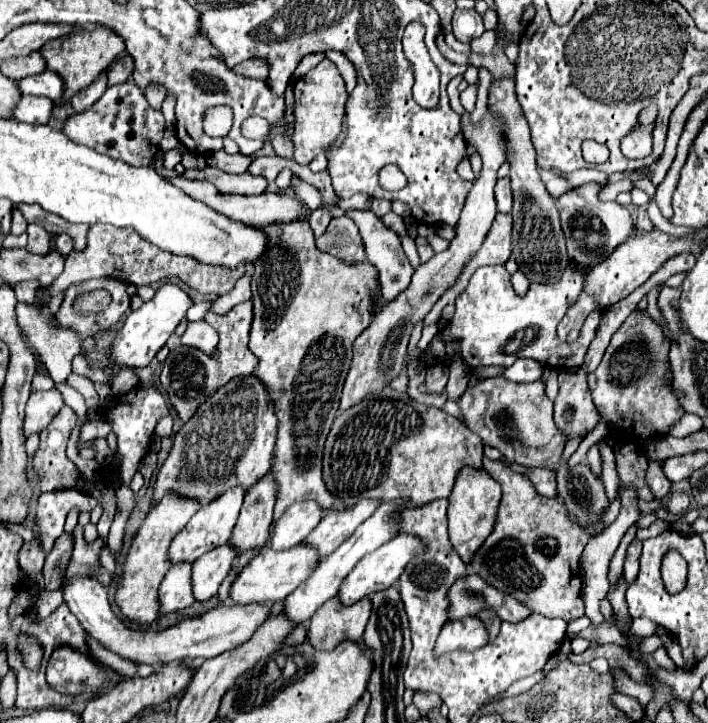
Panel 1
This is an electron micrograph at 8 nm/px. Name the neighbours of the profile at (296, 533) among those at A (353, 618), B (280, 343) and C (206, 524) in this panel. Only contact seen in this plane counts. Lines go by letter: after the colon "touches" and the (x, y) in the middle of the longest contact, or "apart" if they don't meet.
A: apart
B: touches (302, 501)
C: apart

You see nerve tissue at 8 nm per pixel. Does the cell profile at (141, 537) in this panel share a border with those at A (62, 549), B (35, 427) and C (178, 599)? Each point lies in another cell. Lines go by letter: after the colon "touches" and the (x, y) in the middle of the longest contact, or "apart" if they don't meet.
A: apart
B: apart
C: touches (158, 590)

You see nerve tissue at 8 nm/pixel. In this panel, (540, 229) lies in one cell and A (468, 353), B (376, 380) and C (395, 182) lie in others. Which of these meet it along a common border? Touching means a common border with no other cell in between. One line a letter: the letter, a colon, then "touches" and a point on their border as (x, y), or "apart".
A: touches (551, 283)
B: touches (505, 145)
C: apart

